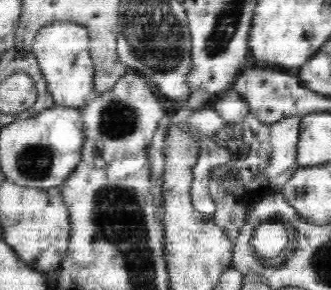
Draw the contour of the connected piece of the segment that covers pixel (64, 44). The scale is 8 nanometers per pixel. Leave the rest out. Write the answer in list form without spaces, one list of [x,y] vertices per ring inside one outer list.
[[[58,21],[46,25],[37,32],[31,53],[37,58],[38,67],[48,85],[48,90],[55,106],[80,107],[95,94],[95,69],[90,54],[91,39],[87,28],[77,22]]]

